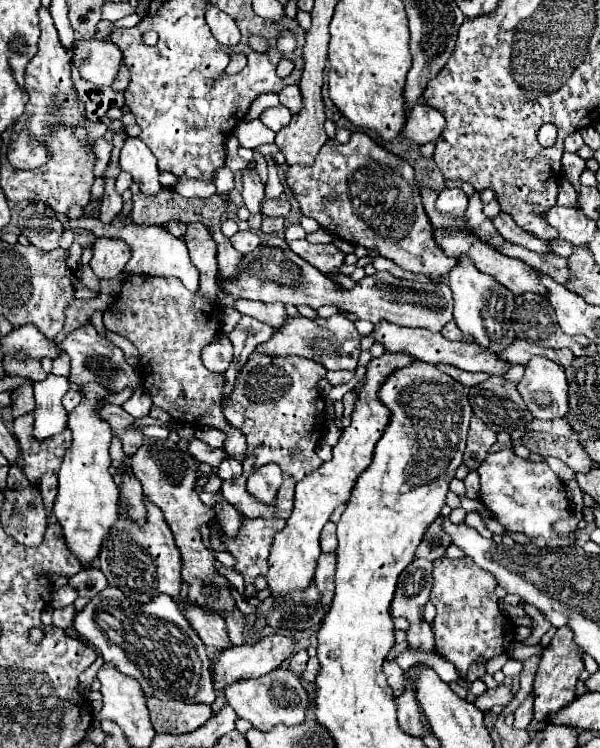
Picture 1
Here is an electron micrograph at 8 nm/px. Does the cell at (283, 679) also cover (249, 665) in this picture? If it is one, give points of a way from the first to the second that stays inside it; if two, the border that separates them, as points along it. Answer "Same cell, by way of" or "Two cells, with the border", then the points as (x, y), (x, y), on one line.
Two cells, with the border (223, 689), (240, 680), (264, 677), (266, 674), (283, 667)

